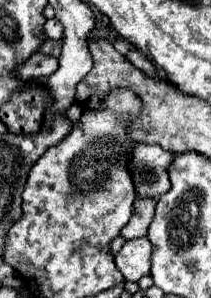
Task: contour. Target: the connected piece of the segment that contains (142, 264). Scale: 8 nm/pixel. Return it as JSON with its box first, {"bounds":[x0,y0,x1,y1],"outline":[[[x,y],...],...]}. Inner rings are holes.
{"bounds":[115,237,151,281],"outline":[[[147,237],[127,241],[121,251],[115,255],[115,265],[127,281],[139,281],[143,275],[149,275],[151,267],[151,245]]]}

